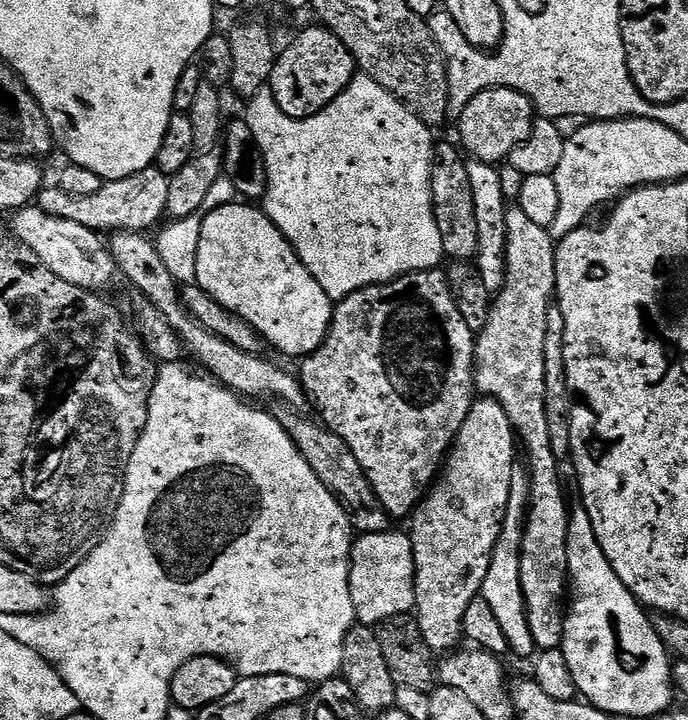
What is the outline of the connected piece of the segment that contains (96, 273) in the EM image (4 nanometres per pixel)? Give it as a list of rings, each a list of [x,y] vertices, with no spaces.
[[[38,206],[17,208],[11,213],[12,232],[17,241],[23,242],[38,258],[42,258],[42,266],[46,270],[54,270],[58,278],[70,282],[79,288],[104,290],[120,276],[120,268],[114,262],[105,237],[86,226],[78,226],[78,222],[70,222],[66,218],[54,218],[46,214]]]

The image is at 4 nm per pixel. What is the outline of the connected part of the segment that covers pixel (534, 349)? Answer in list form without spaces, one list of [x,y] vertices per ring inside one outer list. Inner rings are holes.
[[[519,206],[509,207],[508,217],[506,218],[506,230],[508,231],[508,245],[506,246],[506,258],[508,259],[508,273],[504,279],[502,290],[495,293],[492,301],[492,313],[486,322],[486,326],[478,334],[476,341],[476,386],[475,391],[481,397],[489,400],[496,400],[502,406],[502,410],[506,410],[506,414],[512,423],[512,430],[518,437],[519,447],[528,455],[526,459],[526,467],[528,476],[532,480],[532,502],[528,505],[528,523],[524,525],[524,541],[522,542],[522,590],[524,591],[524,601],[526,602],[526,610],[528,611],[528,621],[530,622],[530,634],[534,634],[534,642],[540,652],[554,650],[560,648],[564,643],[564,618],[566,615],[566,593],[570,588],[568,578],[568,555],[566,554],[566,538],[568,537],[568,513],[570,504],[564,501],[564,488],[560,485],[560,468],[558,465],[558,457],[554,454],[554,450],[550,446],[550,430],[546,426],[546,318],[550,314],[550,310],[554,307],[554,297],[556,294],[556,245],[557,241],[552,239],[552,233],[547,228],[537,226],[536,223],[530,222],[530,218],[526,218],[526,214],[522,214]]]

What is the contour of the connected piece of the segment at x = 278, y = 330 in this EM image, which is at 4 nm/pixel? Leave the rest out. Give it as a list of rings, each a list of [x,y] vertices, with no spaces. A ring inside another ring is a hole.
[[[252,202],[224,204],[211,209],[202,219],[202,238],[198,238],[198,266],[196,282],[214,302],[222,302],[226,310],[238,314],[254,326],[269,349],[277,348],[284,356],[309,356],[318,350],[328,337],[332,325],[334,302],[318,286],[316,274],[298,258],[294,246],[284,237],[282,230],[271,221],[263,207]]]

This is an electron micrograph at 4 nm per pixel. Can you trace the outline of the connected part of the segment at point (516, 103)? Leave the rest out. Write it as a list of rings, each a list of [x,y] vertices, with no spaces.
[[[509,88],[482,90],[478,94],[474,94],[474,98],[470,98],[470,102],[458,117],[461,140],[459,143],[471,159],[499,165],[501,162],[507,161],[514,146],[518,146],[522,142],[526,142],[526,138],[530,138],[533,123],[532,100],[526,94]]]

